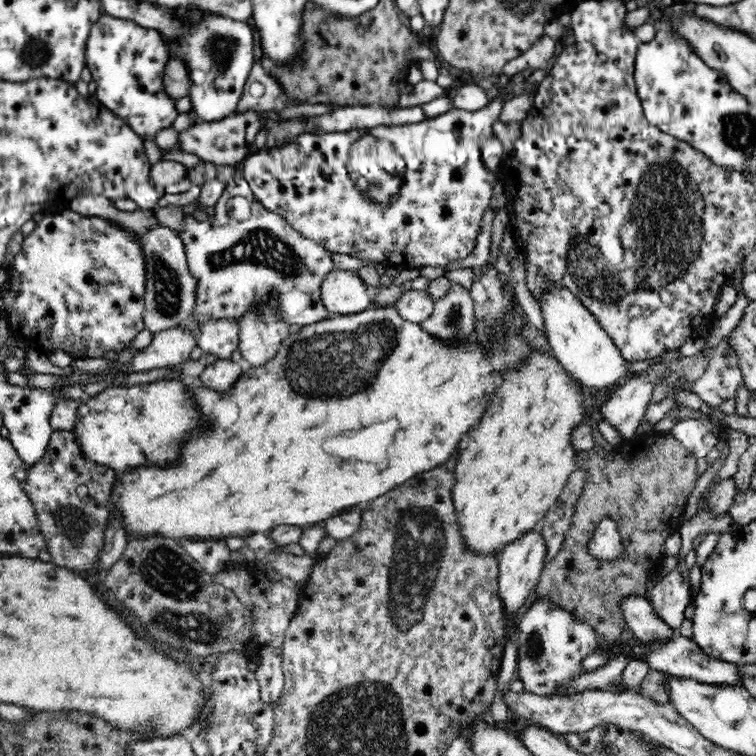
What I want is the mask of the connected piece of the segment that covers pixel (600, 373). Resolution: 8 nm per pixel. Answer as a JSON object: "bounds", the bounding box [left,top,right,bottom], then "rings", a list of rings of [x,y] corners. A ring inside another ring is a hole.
{"bounds":[539,285,658,390],"rings":[[[552,285],[545,289],[542,287],[539,292],[539,304],[544,315],[544,335],[553,354],[569,373],[580,379],[589,389],[604,390],[608,386],[614,386],[616,382],[624,382],[627,379],[626,374],[640,374],[658,363],[654,358],[628,362],[600,326],[595,315],[566,286]]]}

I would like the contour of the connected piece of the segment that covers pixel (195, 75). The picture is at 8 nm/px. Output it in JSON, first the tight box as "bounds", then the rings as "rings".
{"bounds":[161,6,255,124],"rings":[[[176,6],[170,8],[170,13],[174,19],[180,19],[188,26],[182,26],[182,34],[169,38],[167,34],[161,34],[164,38],[165,48],[168,50],[170,60],[180,58],[184,60],[190,72],[190,92],[188,96],[191,100],[193,111],[198,115],[199,122],[204,124],[219,122],[232,113],[236,113],[238,100],[244,92],[244,86],[250,72],[255,64],[254,61],[254,30],[243,20],[230,19],[228,16],[221,17],[200,10],[192,10],[190,6]]]}

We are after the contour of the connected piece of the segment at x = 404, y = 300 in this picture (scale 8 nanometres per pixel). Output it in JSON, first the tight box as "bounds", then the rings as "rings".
{"bounds":[394,289,434,324],"rings":[[[410,289],[402,293],[394,307],[404,320],[421,324],[432,314],[434,301],[426,291]]]}

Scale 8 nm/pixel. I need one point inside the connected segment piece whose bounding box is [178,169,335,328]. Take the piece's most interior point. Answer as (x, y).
(244, 248)

